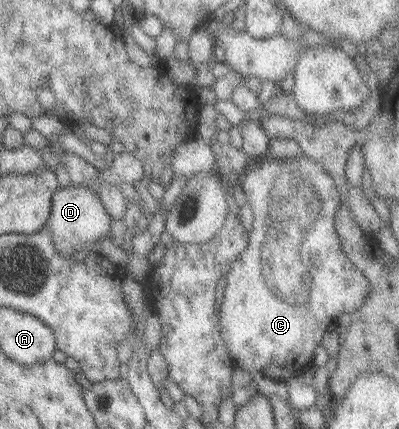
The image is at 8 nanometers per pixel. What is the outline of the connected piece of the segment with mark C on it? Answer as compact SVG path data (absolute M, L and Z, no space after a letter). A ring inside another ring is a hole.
M298 156L297 158L266 159L250 162L248 169L236 180L239 182L244 192L246 203L250 206L252 222L249 224L251 230L248 232L248 239L245 248L237 255L234 262L231 262L229 271L225 274L226 282L223 298L219 303L219 312L216 312L221 339L229 355L236 366L249 373L258 372L263 379L272 379L274 382L281 383L286 379L298 375L307 366L313 356L315 347L321 344L322 336L326 328L338 318L340 314L349 314L357 311L367 295L369 295L369 284L361 276L361 272L352 266L340 248L340 240L334 229L334 216L341 204L338 190L335 188L332 178L326 173L325 167L307 157Z

